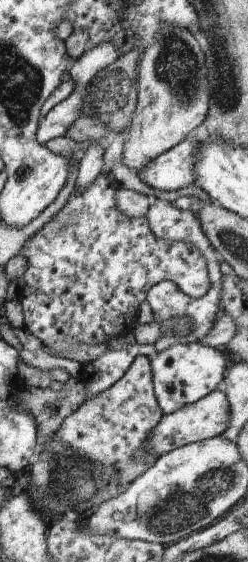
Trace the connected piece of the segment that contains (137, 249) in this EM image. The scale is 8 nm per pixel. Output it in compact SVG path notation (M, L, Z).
M102 172L94 185L84 191L75 188L60 213L38 229L18 253L28 260L20 296L24 328L54 351L66 351L76 345L106 344L109 337L130 334L138 324L139 306L148 301L148 293L162 281L174 281L192 299L205 297L212 288L205 255L188 241L170 243L158 238L146 217L126 217L117 207L117 189L112 172Z

